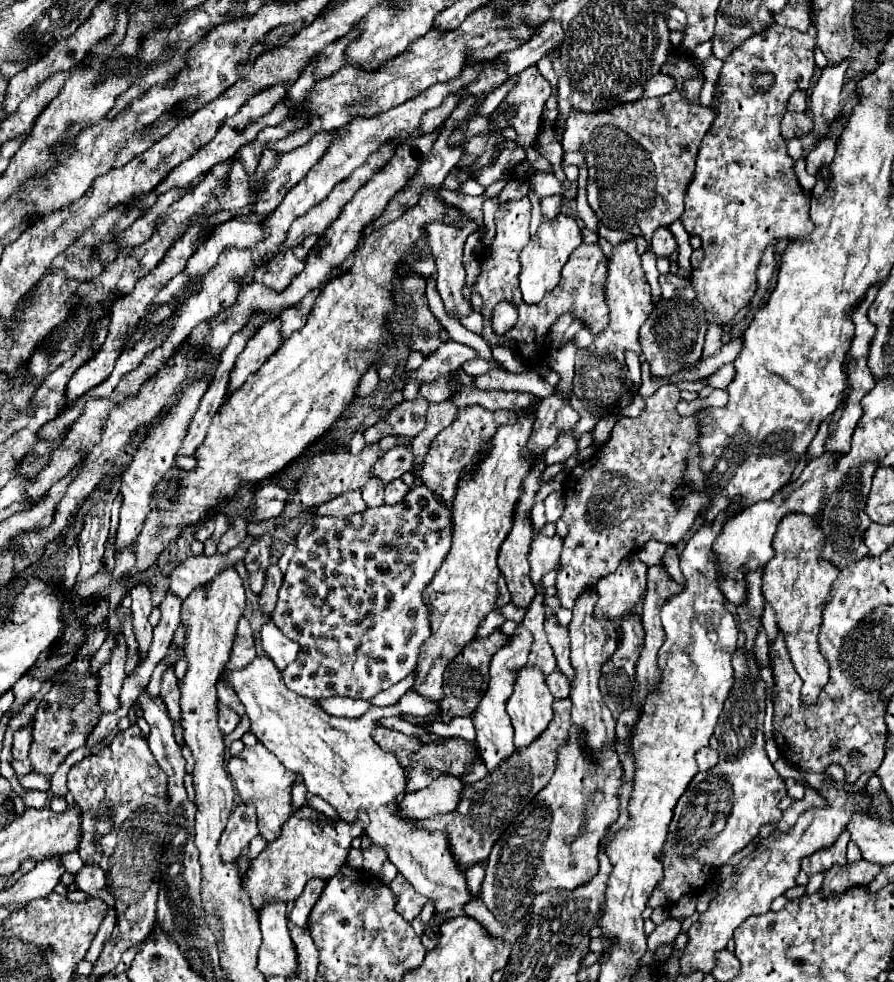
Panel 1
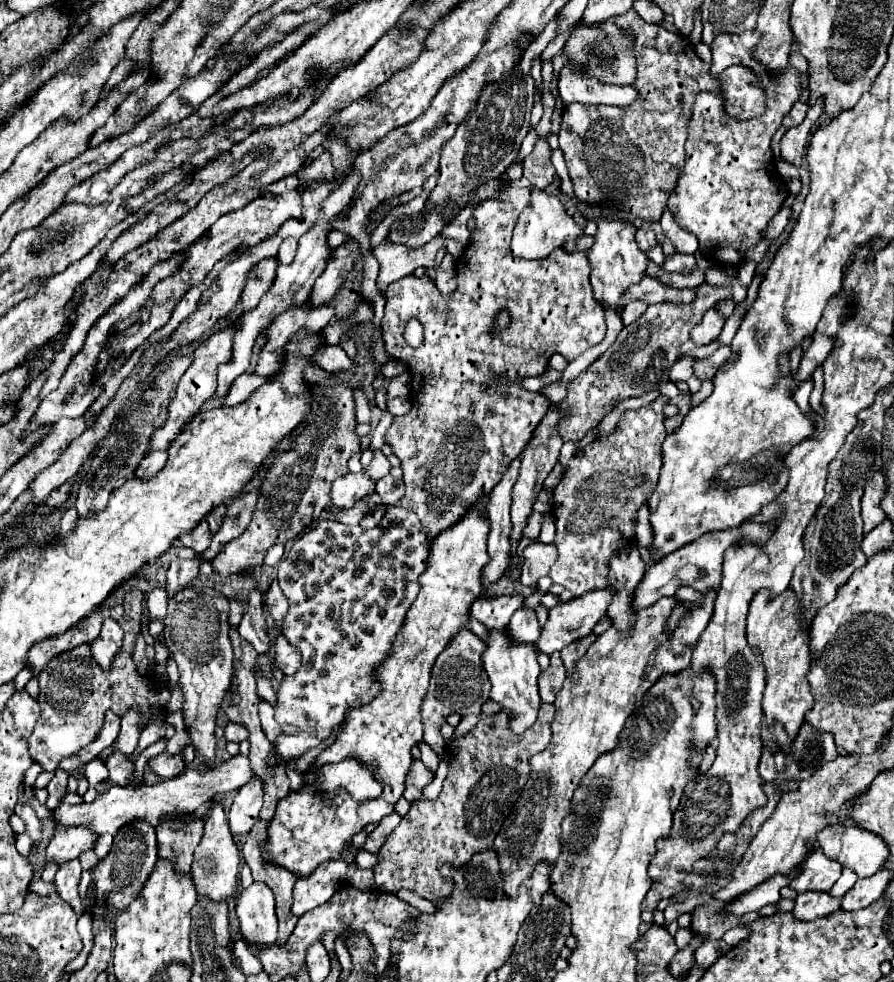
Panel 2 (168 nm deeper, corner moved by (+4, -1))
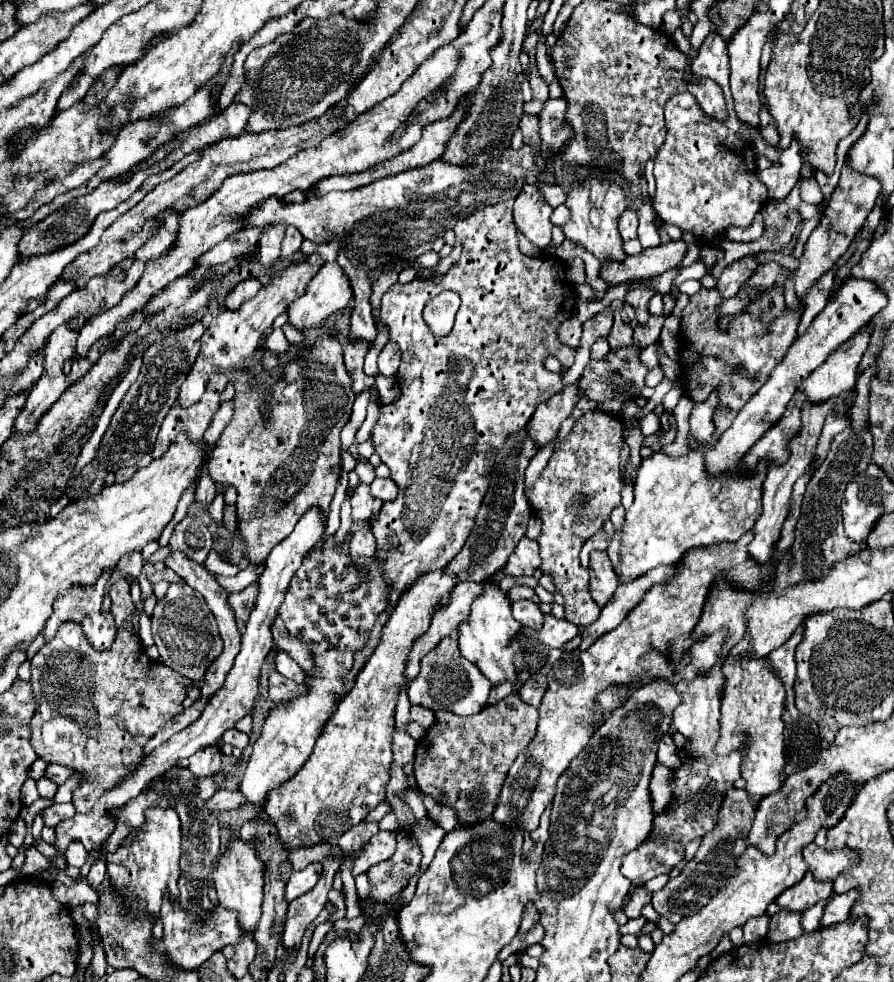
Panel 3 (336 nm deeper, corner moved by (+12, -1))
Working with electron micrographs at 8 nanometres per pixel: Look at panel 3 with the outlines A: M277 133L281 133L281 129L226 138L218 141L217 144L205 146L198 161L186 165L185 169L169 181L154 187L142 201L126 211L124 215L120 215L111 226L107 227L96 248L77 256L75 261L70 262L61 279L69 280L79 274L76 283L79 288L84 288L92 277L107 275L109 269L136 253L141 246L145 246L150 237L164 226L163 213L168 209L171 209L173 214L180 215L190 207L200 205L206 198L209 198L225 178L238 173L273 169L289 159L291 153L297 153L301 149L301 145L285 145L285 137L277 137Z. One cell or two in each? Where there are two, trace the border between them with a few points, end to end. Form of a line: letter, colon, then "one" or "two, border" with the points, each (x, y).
A: one

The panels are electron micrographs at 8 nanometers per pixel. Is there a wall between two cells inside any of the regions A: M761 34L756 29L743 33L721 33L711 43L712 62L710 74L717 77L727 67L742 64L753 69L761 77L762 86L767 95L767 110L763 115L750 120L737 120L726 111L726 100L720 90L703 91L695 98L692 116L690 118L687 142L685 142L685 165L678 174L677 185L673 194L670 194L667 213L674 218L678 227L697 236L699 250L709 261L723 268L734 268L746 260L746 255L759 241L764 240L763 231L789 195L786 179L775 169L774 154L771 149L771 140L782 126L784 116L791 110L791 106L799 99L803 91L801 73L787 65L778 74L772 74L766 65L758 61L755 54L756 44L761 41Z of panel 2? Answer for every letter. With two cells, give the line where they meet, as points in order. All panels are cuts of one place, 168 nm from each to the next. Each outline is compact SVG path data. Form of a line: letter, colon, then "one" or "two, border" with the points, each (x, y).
A: one

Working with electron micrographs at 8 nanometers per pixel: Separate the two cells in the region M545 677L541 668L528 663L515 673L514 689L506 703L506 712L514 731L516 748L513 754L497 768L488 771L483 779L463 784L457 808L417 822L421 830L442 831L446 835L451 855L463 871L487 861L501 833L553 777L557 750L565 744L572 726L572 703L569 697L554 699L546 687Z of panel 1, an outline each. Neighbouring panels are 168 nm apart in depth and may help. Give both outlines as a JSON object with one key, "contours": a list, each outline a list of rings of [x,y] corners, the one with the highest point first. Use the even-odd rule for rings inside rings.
{"contours":[[[[528,663],[515,673],[514,689],[507,699],[506,712],[509,714],[510,724],[513,727],[516,748],[532,744],[533,740],[536,740],[537,736],[540,736],[541,732],[545,731],[545,727],[551,723],[554,698],[546,687],[545,677],[541,668]]],[[[569,697],[554,699],[552,702],[553,718],[545,731],[526,747],[515,748],[509,758],[498,764],[497,768],[488,771],[478,782],[463,784],[461,797],[458,797],[457,808],[441,815],[435,815],[417,822],[421,830],[442,831],[446,835],[451,855],[456,864],[466,871],[470,866],[487,861],[493,845],[501,833],[512,824],[525,806],[541,791],[553,777],[557,750],[565,744],[571,729]]]]}

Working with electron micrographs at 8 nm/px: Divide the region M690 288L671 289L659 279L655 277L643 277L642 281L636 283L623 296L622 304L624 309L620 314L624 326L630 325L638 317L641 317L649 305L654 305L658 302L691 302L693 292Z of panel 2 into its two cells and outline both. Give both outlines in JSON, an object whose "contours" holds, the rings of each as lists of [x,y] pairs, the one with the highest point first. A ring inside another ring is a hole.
{"contours":[[[[643,277],[642,281],[636,283],[623,296],[622,304],[627,306],[630,301],[643,300],[645,304],[654,305],[658,302],[691,302],[693,292],[689,291],[690,288],[684,289],[671,289],[659,279],[655,277]]],[[[643,300],[630,301],[627,306],[624,306],[620,314],[624,326],[630,325],[630,323],[633,323],[638,317],[641,317],[648,307],[649,305],[645,304]]]]}

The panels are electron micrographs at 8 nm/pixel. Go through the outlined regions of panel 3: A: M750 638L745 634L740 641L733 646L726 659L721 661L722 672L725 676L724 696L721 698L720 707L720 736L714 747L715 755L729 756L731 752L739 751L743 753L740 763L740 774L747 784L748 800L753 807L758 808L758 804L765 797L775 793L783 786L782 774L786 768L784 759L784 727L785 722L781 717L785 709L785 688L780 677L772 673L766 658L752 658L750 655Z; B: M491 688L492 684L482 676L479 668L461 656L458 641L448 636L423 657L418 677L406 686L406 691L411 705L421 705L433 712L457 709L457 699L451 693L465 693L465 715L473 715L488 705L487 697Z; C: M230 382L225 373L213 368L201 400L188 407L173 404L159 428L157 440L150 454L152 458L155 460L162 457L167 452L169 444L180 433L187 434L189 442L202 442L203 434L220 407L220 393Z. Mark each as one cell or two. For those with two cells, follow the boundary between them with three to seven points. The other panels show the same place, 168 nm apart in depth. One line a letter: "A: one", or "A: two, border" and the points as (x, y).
A: one
B: one
C: one

